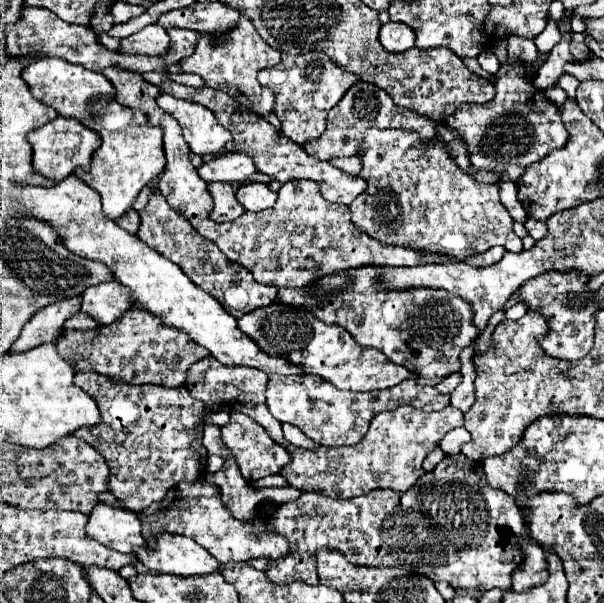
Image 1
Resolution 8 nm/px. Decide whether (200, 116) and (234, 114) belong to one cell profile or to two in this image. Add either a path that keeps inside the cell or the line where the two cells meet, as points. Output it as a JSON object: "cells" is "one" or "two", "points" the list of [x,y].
{"cells":"two","points":[[167,94],[181,100],[202,104],[209,108],[217,117],[217,120],[227,130],[232,132],[232,141],[225,146],[225,152]]}

